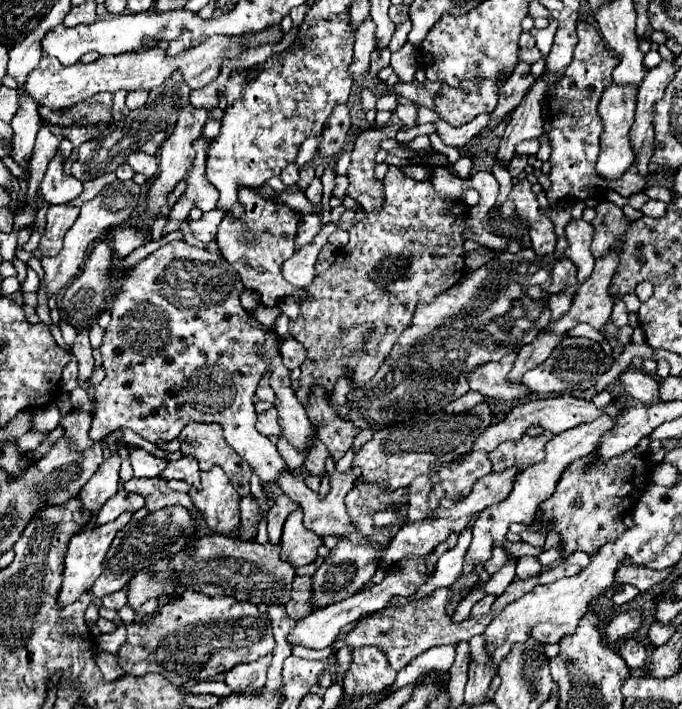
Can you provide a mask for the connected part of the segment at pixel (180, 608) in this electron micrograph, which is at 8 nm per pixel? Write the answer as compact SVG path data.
M186 591L174 603L168 603L160 609L158 617L150 623L150 627L142 627L140 623L130 623L126 627L128 639L118 649L116 657L120 667L128 675L142 677L146 673L160 673L174 685L184 685L188 679L210 679L220 673L230 671L238 663L252 663L260 657L274 651L276 641L272 635L272 621L266 613L260 613L256 605L248 601L238 601L232 595L204 595L198 591Z

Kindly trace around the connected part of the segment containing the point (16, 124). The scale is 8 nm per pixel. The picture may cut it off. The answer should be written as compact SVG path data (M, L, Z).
M22 97L20 109L10 123L14 129L10 157L22 169L24 169L24 165L28 165L28 157L32 153L32 145L34 145L40 123L42 123L42 119L38 115L38 105L30 97Z

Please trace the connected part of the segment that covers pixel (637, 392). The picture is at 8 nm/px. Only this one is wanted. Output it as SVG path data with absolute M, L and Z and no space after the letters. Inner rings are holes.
M628 369L622 373L622 385L624 385L624 391L628 395L632 395L634 399L638 399L640 403L654 403L660 399L660 385L658 381L644 373L642 369Z

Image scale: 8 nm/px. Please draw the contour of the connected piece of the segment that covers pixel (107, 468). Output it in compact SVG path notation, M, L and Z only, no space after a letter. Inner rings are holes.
M114 431L106 437L106 441L110 443L110 451L112 451L112 459L110 461L104 461L100 465L100 471L84 485L84 489L80 491L78 499L82 503L82 509L86 513L92 513L96 515L100 511L100 507L112 497L116 495L118 487L120 487L120 477L118 477L118 471L120 471L120 457L116 455L116 449L114 449L114 441L120 439L120 431Z

